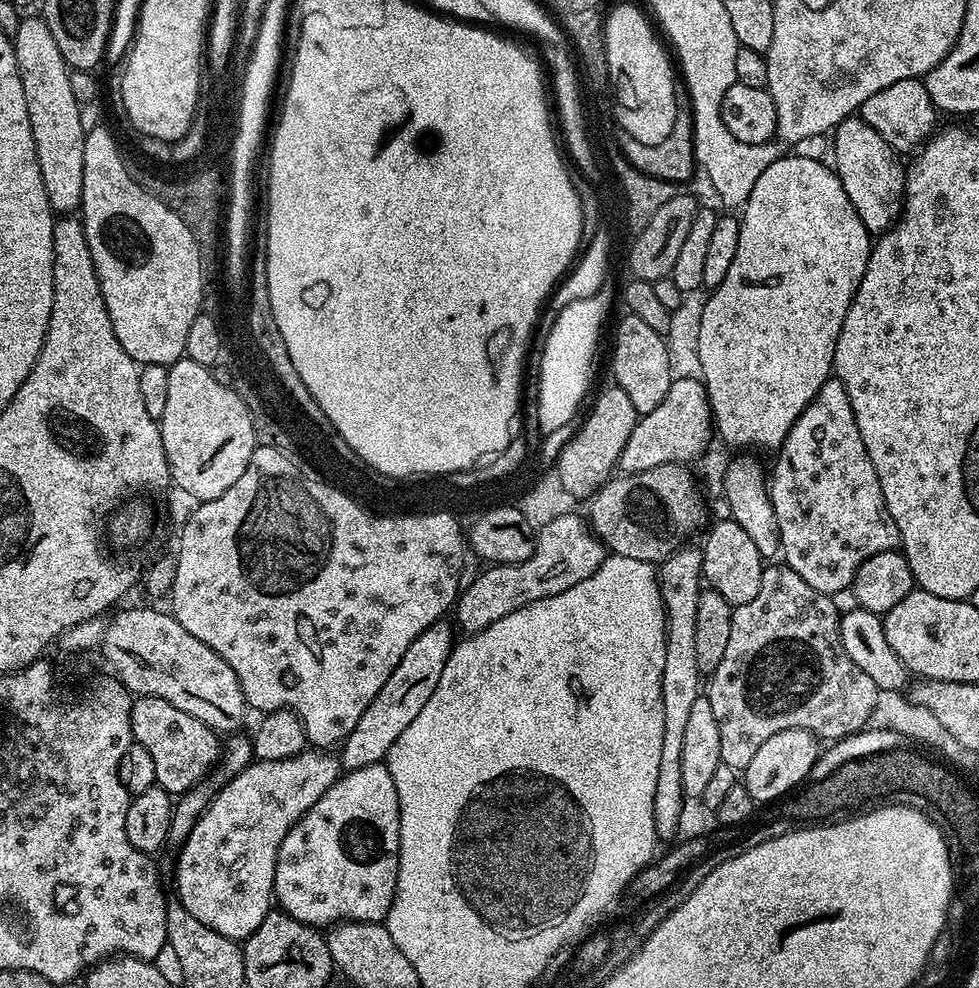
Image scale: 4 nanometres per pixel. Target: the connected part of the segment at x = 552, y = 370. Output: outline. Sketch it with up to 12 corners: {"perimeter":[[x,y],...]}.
{"perimeter":[[611,281],[564,306],[538,359],[537,431],[575,421]]}

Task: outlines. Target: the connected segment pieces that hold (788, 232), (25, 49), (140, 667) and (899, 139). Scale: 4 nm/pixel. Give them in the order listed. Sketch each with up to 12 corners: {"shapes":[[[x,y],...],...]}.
{"shapes":[[[777,155],[707,293],[717,437],[779,449],[833,375],[873,237]],[[43,15],[10,39],[53,213],[82,198],[86,123]],[[126,608],[99,651],[136,696],[220,734],[248,707],[237,675],[171,611]],[[902,78],[858,115],[897,154],[915,153],[938,128],[920,78]]]}

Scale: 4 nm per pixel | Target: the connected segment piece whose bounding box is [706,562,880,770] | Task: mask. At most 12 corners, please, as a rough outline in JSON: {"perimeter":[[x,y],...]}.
{"perimeter":[[772,562],[706,695],[721,764],[869,727],[829,593]]}

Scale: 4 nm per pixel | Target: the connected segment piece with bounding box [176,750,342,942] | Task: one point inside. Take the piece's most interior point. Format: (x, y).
(225, 873)

